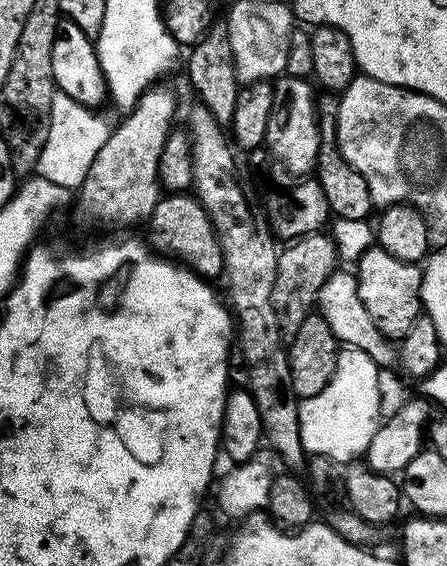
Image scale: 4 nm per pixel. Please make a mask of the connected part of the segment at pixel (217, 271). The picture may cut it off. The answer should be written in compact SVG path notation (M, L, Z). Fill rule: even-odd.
M164 194L157 201L151 218L146 220L146 227L146 242L158 254L190 267L196 275L208 281L215 281L218 275L220 278L224 274L223 254L215 227L211 223L211 218L207 216L207 210L200 205L194 194Z

